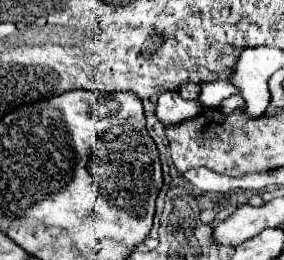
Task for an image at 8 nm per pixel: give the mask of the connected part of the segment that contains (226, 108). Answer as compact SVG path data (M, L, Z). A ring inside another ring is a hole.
M232 94L232 96L224 98L224 100L220 102L220 106L218 106L218 108L220 108L224 114L230 114L230 112L234 112L234 110L242 108L242 106L244 106L242 96L240 96L240 94Z

